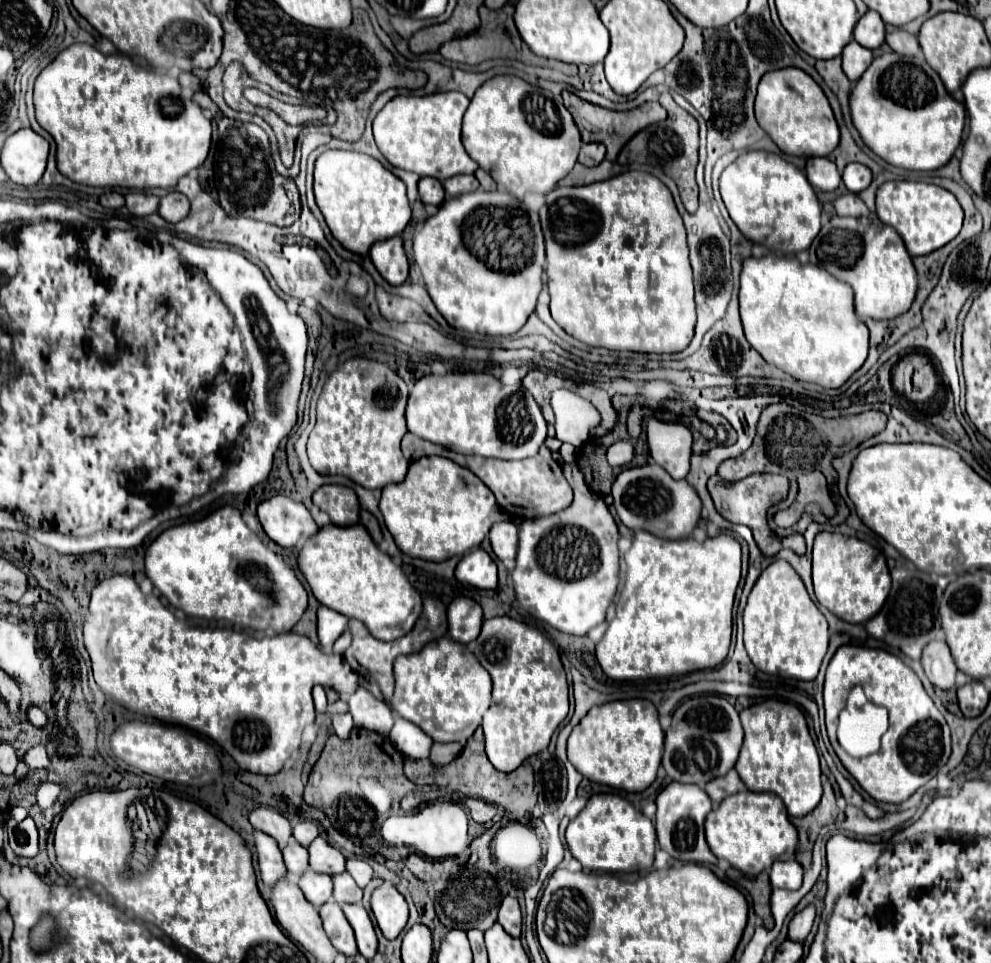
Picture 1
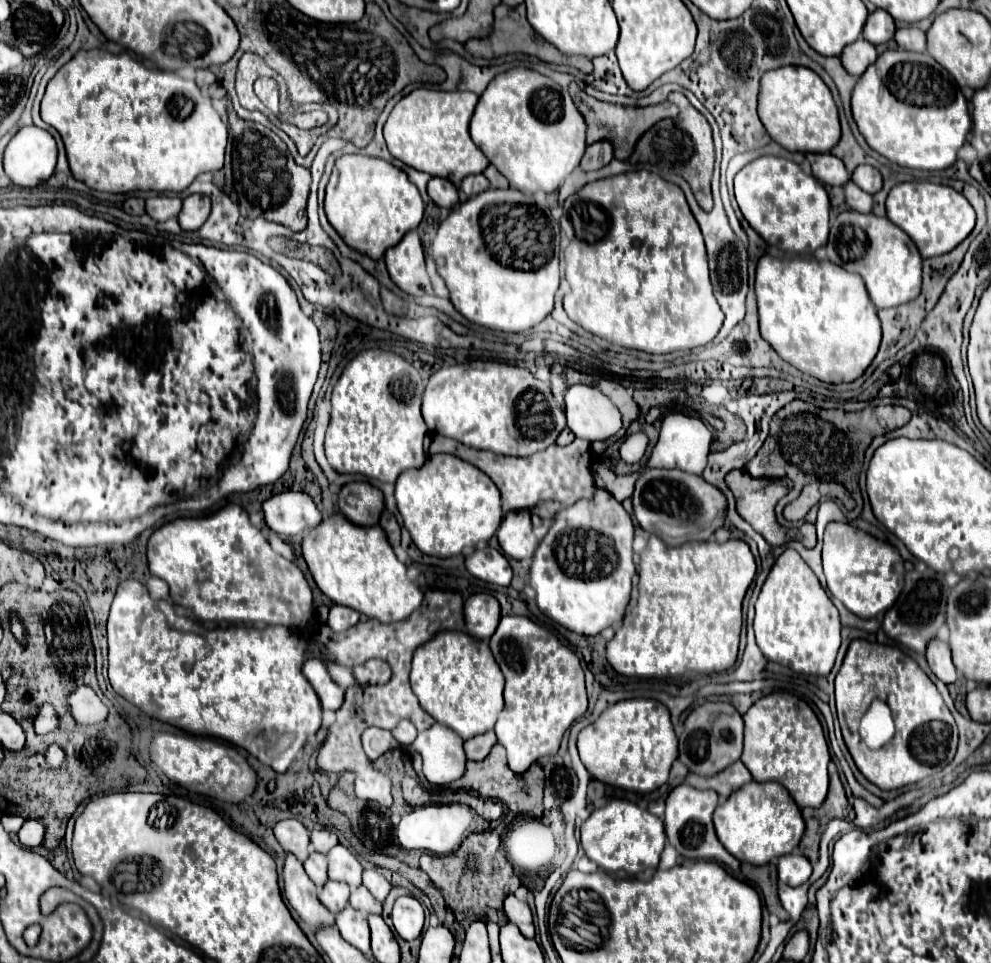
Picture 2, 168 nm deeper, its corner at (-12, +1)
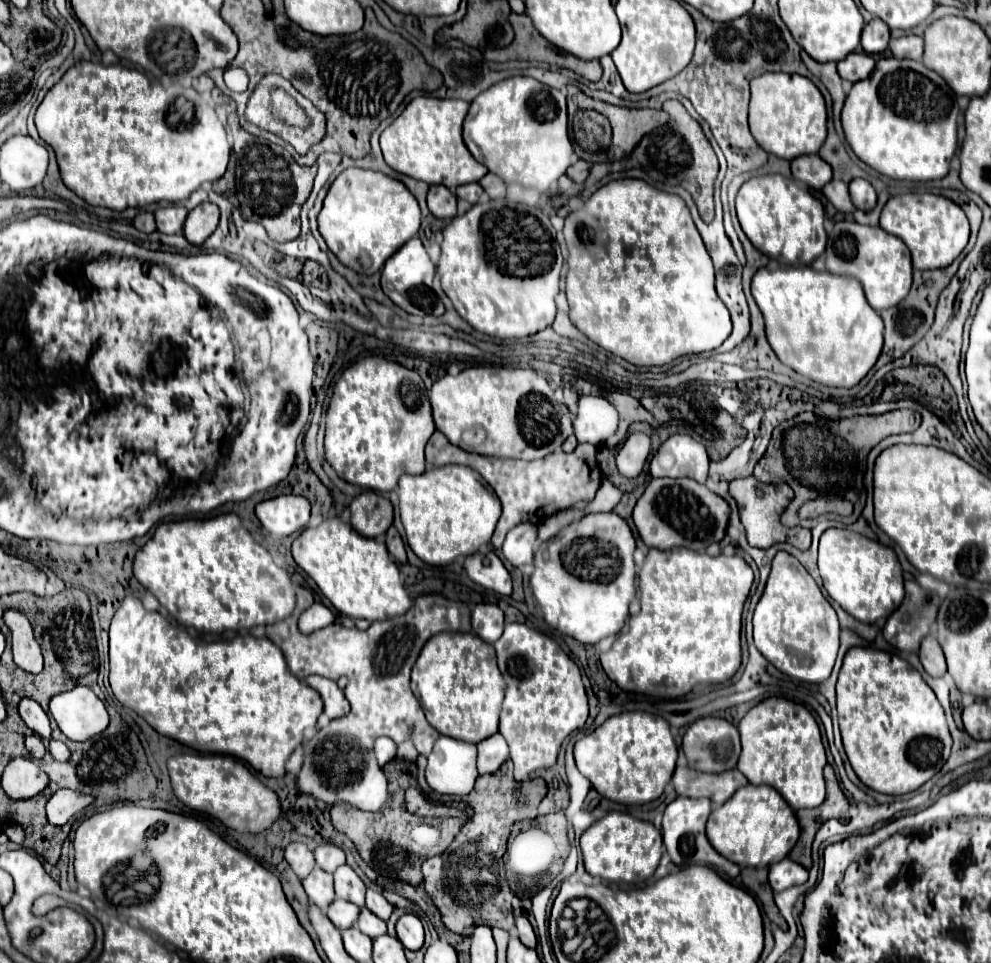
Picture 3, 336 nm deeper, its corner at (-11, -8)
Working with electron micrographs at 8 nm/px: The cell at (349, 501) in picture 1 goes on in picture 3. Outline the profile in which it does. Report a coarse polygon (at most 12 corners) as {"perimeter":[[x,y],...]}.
{"perimeter":[[374,491],[350,505],[352,527],[372,539],[394,521],[392,503]]}

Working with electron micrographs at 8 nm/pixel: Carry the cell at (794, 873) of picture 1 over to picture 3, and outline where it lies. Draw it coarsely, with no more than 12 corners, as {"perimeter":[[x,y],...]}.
{"perimeter":[[788,857],[774,863],[768,883],[774,891],[802,885],[808,871]]}

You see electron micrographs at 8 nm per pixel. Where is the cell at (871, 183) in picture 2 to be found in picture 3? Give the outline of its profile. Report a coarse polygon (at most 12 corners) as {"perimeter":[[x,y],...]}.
{"perimeter":[[866,179],[850,183],[856,209],[874,209],[876,191]]}

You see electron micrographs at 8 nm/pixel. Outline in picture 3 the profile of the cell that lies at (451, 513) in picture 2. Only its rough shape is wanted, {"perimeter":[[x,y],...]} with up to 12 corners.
{"perimeter":[[464,465],[402,475],[410,549],[448,565],[488,543],[492,487]]}

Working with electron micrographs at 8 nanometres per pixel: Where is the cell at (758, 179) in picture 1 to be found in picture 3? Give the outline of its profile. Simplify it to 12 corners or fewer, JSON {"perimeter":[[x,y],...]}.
{"perimeter":[[748,179],[736,213],[784,265],[824,253],[824,207],[794,179]]}

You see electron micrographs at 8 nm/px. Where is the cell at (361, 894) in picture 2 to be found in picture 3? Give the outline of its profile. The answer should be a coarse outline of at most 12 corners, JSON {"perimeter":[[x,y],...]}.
{"perimeter":[[362,909],[358,927],[372,939],[386,933],[386,923]]}

